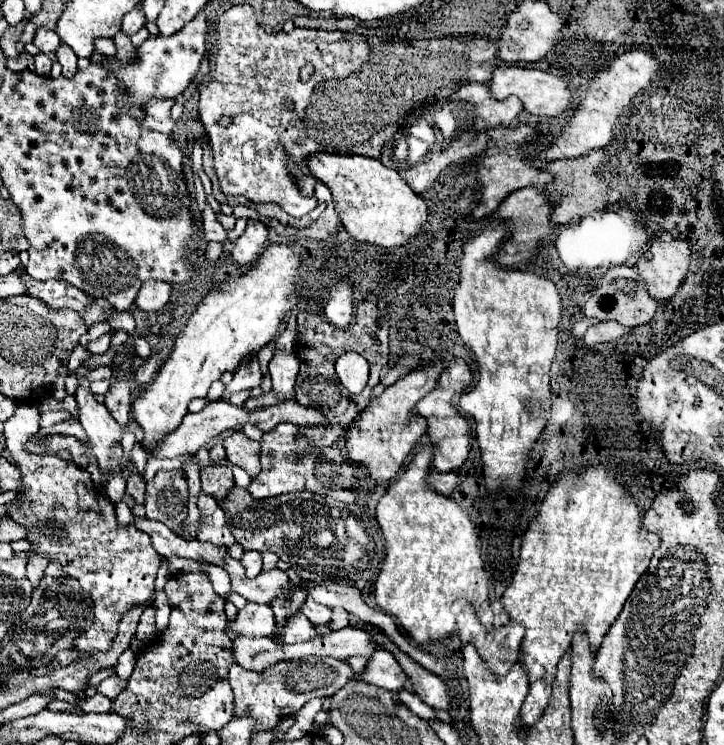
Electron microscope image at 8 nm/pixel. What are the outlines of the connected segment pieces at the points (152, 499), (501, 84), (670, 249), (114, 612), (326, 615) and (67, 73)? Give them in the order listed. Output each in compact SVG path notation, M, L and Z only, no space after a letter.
M181 469L159 471L153 481L147 483L145 509L147 519L161 521L169 529L181 525L187 517L189 487Z
M495 67L491 79L491 95L495 99L507 99L509 95L517 95L523 101L523 107L539 117L557 117L575 107L573 89L561 79L545 71L523 69L523 67Z
M655 239L649 251L637 261L639 275L647 281L649 295L657 301L671 299L689 271L691 247L679 239Z
M19 403L13 417L5 421L3 433L7 437L7 451L11 461L19 465L25 483L25 491L19 493L23 503L19 509L13 505L9 515L15 523L27 529L27 541L33 543L35 551L47 555L51 561L59 561L67 575L77 579L95 603L93 625L89 631L77 637L73 649L87 653L105 651L117 635L117 625L123 613L153 599L153 581L161 563L161 555L151 547L147 533L135 529L133 525L117 525L115 507L111 501L101 499L101 513L85 513L77 509L75 483L85 481L89 485L91 481L85 469L79 469L57 455L41 457L25 451L25 443L29 443L39 429L39 417L41 413L37 405Z
M307 599L307 601L305 601L305 605L301 607L301 613L303 613L311 623L315 623L315 625L319 625L319 627L329 625L331 615L333 615L333 611L331 611L329 607L319 605L319 603L315 603L313 599Z
M61 43L55 55L57 61L63 65L63 77L73 77L77 73L77 55L65 43Z

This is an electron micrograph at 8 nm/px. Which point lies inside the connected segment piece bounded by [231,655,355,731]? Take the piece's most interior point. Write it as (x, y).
(283, 689)

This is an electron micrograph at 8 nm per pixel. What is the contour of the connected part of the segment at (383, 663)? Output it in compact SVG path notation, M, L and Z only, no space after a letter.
M379 649L369 659L365 673L355 677L355 679L361 679L361 681L377 685L377 687L383 687L387 691L401 691L409 677L405 677L405 671L401 669L397 659L389 651Z

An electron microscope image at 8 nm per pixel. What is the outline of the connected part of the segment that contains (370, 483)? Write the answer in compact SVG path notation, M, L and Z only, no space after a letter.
M279 423L275 429L265 433L261 439L261 473L251 479L249 493L255 499L267 499L277 497L283 493L295 493L295 491L309 491L317 495L327 495L329 487L343 487L343 489L359 489L359 487L375 487L377 483L365 473L363 465L353 465L349 457L345 457L343 449L337 445L331 445L329 449L309 449L305 457L297 457L293 453L297 445L299 429L289 423Z

